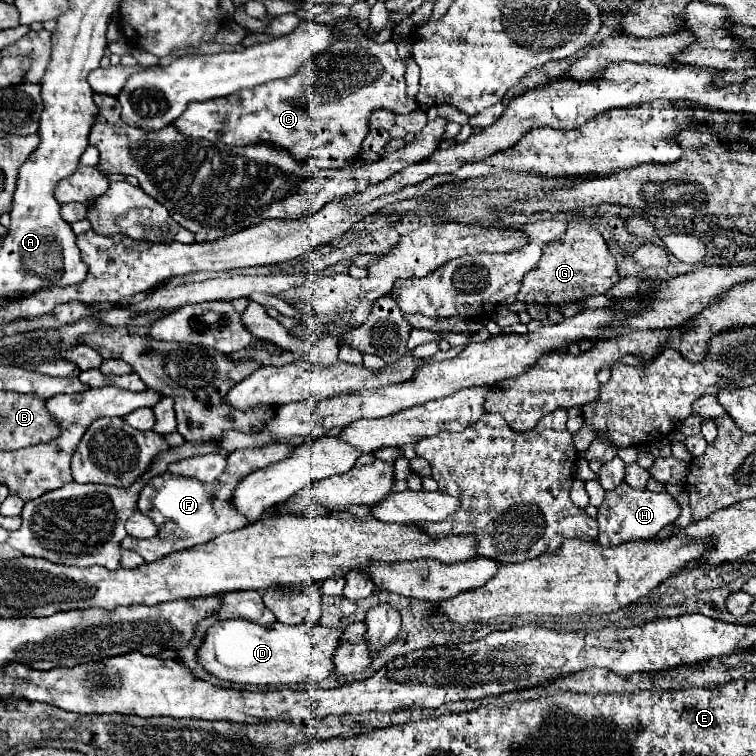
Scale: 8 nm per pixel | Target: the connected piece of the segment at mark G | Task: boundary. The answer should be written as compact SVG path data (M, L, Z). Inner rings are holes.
M568 222L566 232L544 246L540 262L522 278L522 288L516 298L524 304L580 302L588 296L604 294L618 280L620 276L616 272L616 260L608 252L602 234L590 224Z

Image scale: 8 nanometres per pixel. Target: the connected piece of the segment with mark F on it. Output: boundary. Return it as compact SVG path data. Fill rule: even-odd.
M272 444L272 446L262 446L260 450L234 450L228 456L228 466L224 474L212 484L204 484L196 478L184 478L184 476L172 476L172 474L158 474L148 480L148 484L142 488L140 498L138 498L138 510L146 516L152 518L152 522L158 528L158 536L150 540L136 540L136 538L127 535L122 540L124 550L134 550L138 552L146 562L158 560L170 552L192 548L198 544L204 544L218 534L224 532L234 532L244 526L248 526L248 520L242 518L240 512L234 512L232 494L234 486L240 482L250 472L256 472L272 462L284 460L290 456L294 448L284 446L284 444Z

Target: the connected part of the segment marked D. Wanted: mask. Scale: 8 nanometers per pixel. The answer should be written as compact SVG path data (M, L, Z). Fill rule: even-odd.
M248 620L216 622L204 644L198 650L198 662L214 676L238 684L254 686L288 686L322 682L332 674L332 654L340 644L342 630L320 624L286 626L274 622L270 628L258 626Z

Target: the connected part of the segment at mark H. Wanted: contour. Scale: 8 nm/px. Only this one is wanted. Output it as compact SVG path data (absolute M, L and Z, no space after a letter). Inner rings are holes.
M620 484L616 490L604 494L604 502L598 506L598 542L602 546L618 546L622 542L632 540L646 540L656 536L664 526L672 524L680 514L678 504L666 492L648 492L648 490L634 490L628 484Z

